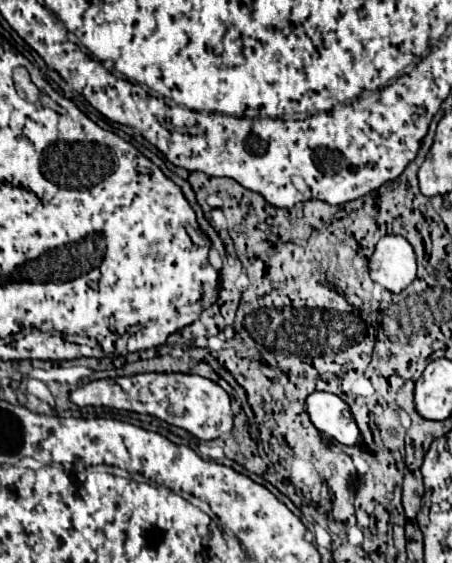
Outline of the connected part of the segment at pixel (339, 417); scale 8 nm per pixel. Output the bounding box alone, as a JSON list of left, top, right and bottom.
[305,391,361,445]

